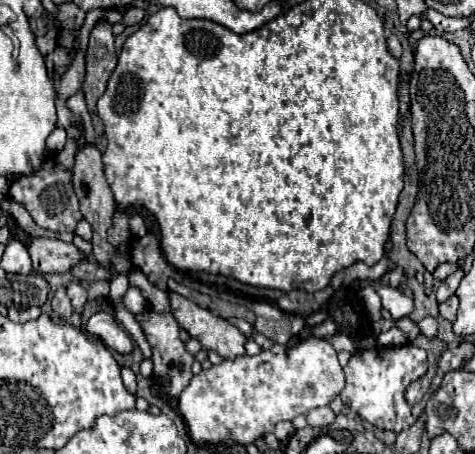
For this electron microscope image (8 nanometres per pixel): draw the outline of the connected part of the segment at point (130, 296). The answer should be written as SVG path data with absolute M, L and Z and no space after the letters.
M135 286L127 290L127 294L125 294L123 302L125 302L125 306L127 306L127 310L129 310L131 314L143 312L143 308L145 308L145 298L141 296L141 290L139 290L139 288L135 288Z

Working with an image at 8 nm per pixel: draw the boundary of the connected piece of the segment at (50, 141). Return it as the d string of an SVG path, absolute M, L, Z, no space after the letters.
M56 127L53 134L47 138L47 150L49 152L59 152L67 141L67 134L63 128Z

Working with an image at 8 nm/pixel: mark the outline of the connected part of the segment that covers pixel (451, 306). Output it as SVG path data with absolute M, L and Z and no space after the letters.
M451 296L449 300L445 300L445 302L441 302L441 304L439 304L439 312L441 312L441 316L443 316L445 320L453 322L453 320L455 320L455 316L457 316L457 306L459 306L457 296Z

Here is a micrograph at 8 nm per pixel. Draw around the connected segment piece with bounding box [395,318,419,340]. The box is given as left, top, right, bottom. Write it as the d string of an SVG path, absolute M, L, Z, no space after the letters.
M401 318L401 320L395 320L395 326L397 328L401 328L407 336L409 336L409 340L413 340L417 334L419 334L419 328L417 328L417 324L415 322L411 322L409 318Z

